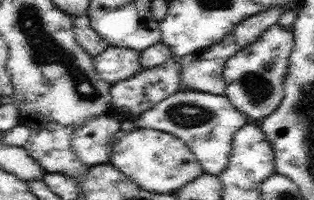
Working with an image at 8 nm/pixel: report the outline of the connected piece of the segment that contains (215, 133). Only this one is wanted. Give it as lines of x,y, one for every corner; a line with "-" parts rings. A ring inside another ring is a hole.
182,88
176,95
143,113
136,119
136,124
139,129
159,129
183,138
197,154
205,171
221,176
233,158
234,138
250,123
250,118
225,95

